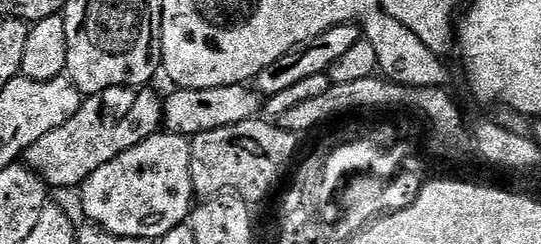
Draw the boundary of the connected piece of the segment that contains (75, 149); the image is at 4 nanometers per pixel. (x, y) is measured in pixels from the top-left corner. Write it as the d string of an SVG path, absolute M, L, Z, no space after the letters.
M153 87L142 88L138 93L141 94L134 99L133 106L117 122L108 121L101 114L100 96L86 96L79 111L75 111L75 115L71 115L71 119L67 119L63 127L55 127L55 131L47 131L47 135L43 135L39 143L31 143L31 147L23 155L24 164L38 173L46 186L76 190L91 174L99 171L103 163L111 163L115 155L143 143L143 139L155 135L162 128L162 94L157 94Z

